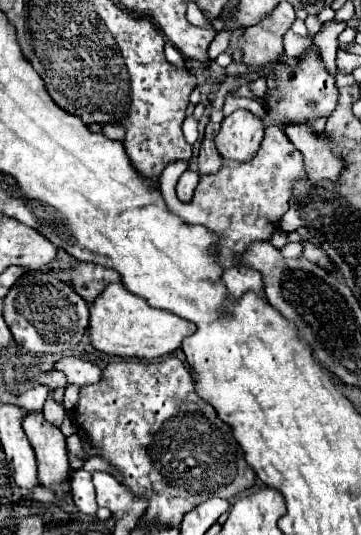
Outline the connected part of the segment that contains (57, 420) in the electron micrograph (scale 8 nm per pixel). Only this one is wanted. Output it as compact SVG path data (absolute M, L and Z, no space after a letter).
M50 389L48 398L44 404L42 412L44 418L48 422L59 428L65 416L67 415L67 411L63 406L61 406L61 404L53 400L53 392L54 390Z

